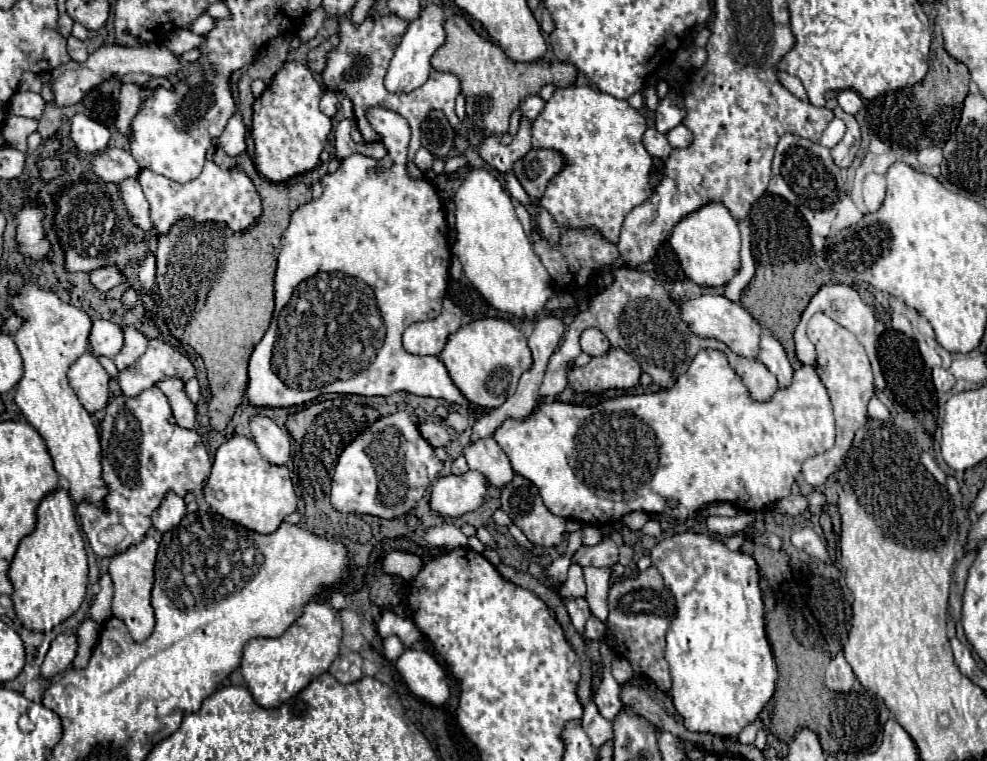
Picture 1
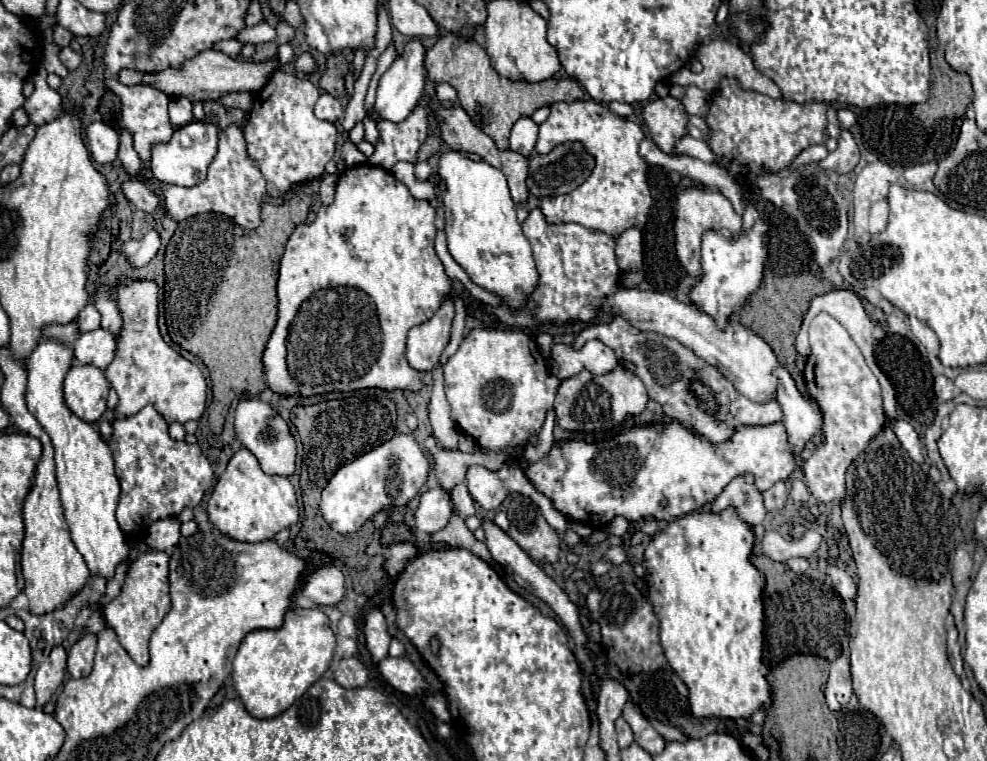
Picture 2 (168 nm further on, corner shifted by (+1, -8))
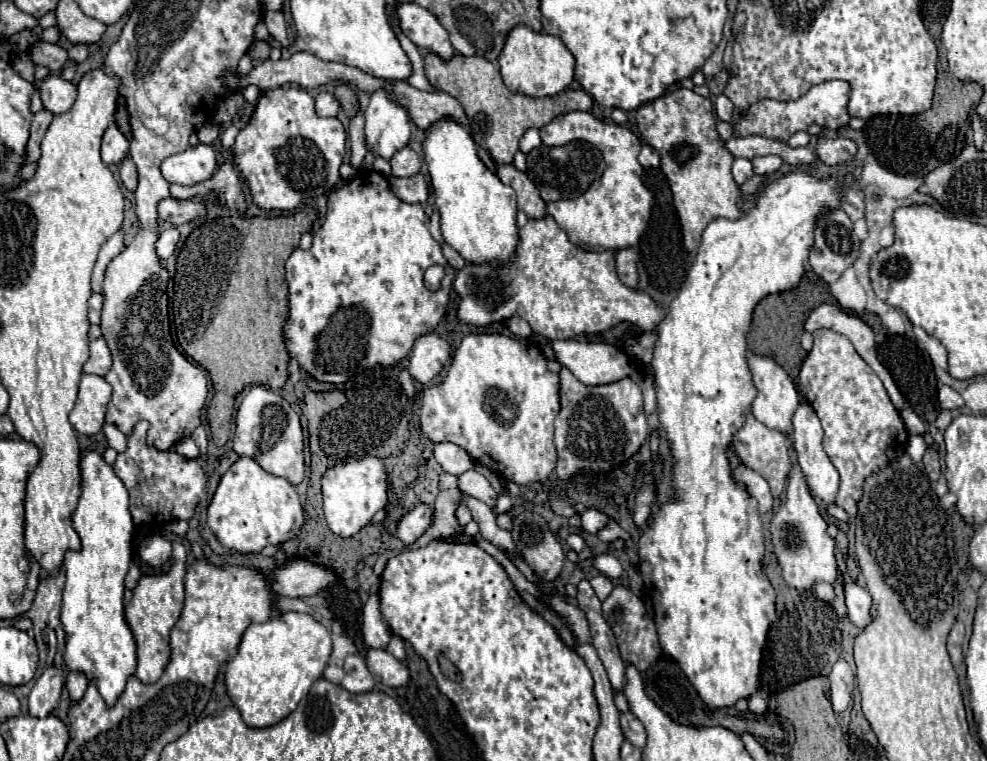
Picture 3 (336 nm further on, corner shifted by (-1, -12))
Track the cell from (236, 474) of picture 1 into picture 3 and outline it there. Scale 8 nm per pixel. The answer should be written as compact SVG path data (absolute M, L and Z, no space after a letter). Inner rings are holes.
M239 458L223 474L207 508L207 526L211 532L225 548L241 554L257 554L267 544L277 546L293 540L303 524L305 514L295 488L285 478L267 474L253 458Z

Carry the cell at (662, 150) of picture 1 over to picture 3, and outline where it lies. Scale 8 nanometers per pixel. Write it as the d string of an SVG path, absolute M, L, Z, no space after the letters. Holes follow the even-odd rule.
M643 144L641 152L639 152L639 164L643 168L657 168L659 166L659 154L657 154L657 150L653 150L651 146Z

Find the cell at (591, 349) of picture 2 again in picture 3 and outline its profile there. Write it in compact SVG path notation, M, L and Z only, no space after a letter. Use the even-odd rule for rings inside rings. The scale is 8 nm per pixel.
M555 340L551 342L553 350L557 354L557 360L567 366L573 376L585 384L585 386L599 386L599 384L611 384L617 382L625 376L629 376L633 372L633 362L631 358L621 352L619 348L615 348L613 344L605 344L605 342L579 342L579 340Z

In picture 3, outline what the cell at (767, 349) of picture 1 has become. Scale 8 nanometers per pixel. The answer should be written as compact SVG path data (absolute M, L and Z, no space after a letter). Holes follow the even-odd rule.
M803 402L799 404L799 408L795 410L795 416L793 416L793 444L795 444L795 452L797 452L797 460L803 468L803 474L807 478L807 484L811 488L811 492L821 498L825 504L833 504L835 502L835 496L837 496L837 490L839 490L839 472L837 468L831 464L829 456L825 454L823 446L821 446L821 438L823 438L823 428L819 424L819 418L815 416L815 410Z

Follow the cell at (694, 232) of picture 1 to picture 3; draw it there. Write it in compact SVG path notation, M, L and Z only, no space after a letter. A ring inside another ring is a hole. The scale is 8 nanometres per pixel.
M677 88L643 104L637 110L635 120L641 138L661 156L661 170L667 176L683 228L683 246L695 254L701 244L701 234L711 220L737 220L741 216L737 206L739 186L731 176L731 164L735 158L717 134L713 104L709 98L703 98L693 90Z

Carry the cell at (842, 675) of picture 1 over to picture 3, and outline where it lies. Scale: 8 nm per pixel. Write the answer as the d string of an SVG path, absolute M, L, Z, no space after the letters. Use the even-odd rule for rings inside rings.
M843 658L833 664L833 670L829 674L829 682L831 682L831 704L833 704L833 710L839 714L849 706L851 692L855 688L853 672Z

